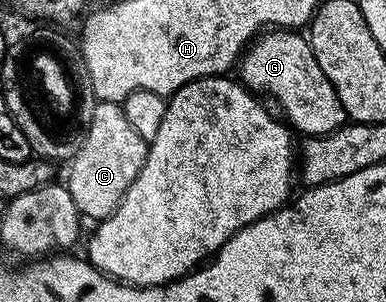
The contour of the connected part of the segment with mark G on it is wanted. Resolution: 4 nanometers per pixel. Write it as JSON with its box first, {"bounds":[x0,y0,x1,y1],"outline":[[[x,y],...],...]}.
{"bounds":[240,28,347,136],"outline":[[[274,28],[255,38],[240,59],[240,81],[263,99],[271,98],[282,109],[281,117],[302,136],[331,134],[347,125],[344,104],[340,104],[340,96],[336,96],[336,88],[332,88],[328,76],[320,72],[309,41],[298,34],[301,33]]]}

